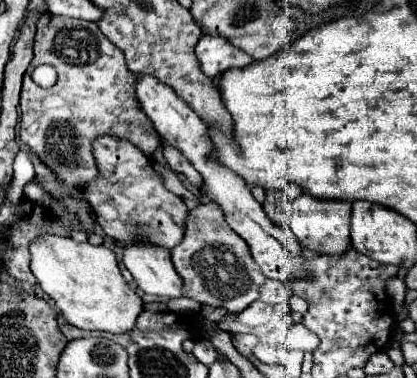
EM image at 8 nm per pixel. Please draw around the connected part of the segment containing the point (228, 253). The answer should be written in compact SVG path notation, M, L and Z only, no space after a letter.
M200 203L190 211L184 239L176 245L176 249L172 249L172 253L174 267L184 281L186 297L204 305L224 307L232 313L240 313L250 303L260 299L258 289L266 277L254 265L246 241L240 239L240 235L226 223L224 211L218 203Z

